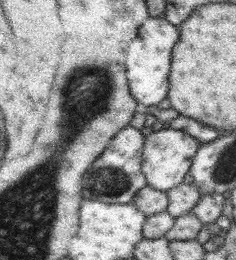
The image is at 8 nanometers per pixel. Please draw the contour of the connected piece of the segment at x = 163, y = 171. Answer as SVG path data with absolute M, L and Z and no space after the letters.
M159 125L155 131L145 137L141 172L146 177L147 185L164 193L184 183L189 173L192 160L199 150L200 143L186 132Z

